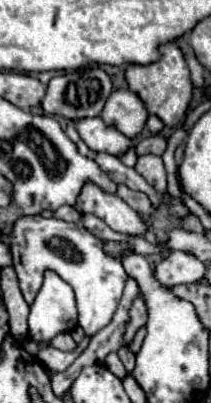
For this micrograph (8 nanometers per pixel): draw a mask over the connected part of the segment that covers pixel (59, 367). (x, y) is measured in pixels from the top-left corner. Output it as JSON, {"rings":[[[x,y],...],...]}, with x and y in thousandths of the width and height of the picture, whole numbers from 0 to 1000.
{"rings":[[[403,834],[355,868],[322,873],[284,871],[237,856],[209,859],[180,876],[175,891],[218,916],[256,923],[308,921],[417,859],[427,841],[422,834]]]}

